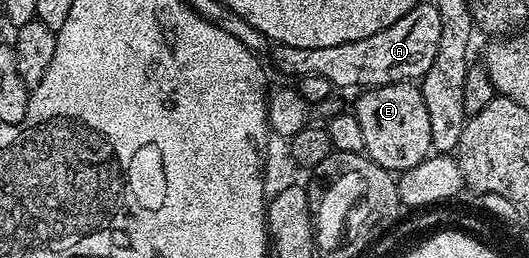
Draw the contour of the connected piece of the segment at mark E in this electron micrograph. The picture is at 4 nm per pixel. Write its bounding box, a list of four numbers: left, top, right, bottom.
[351,81,433,172]

